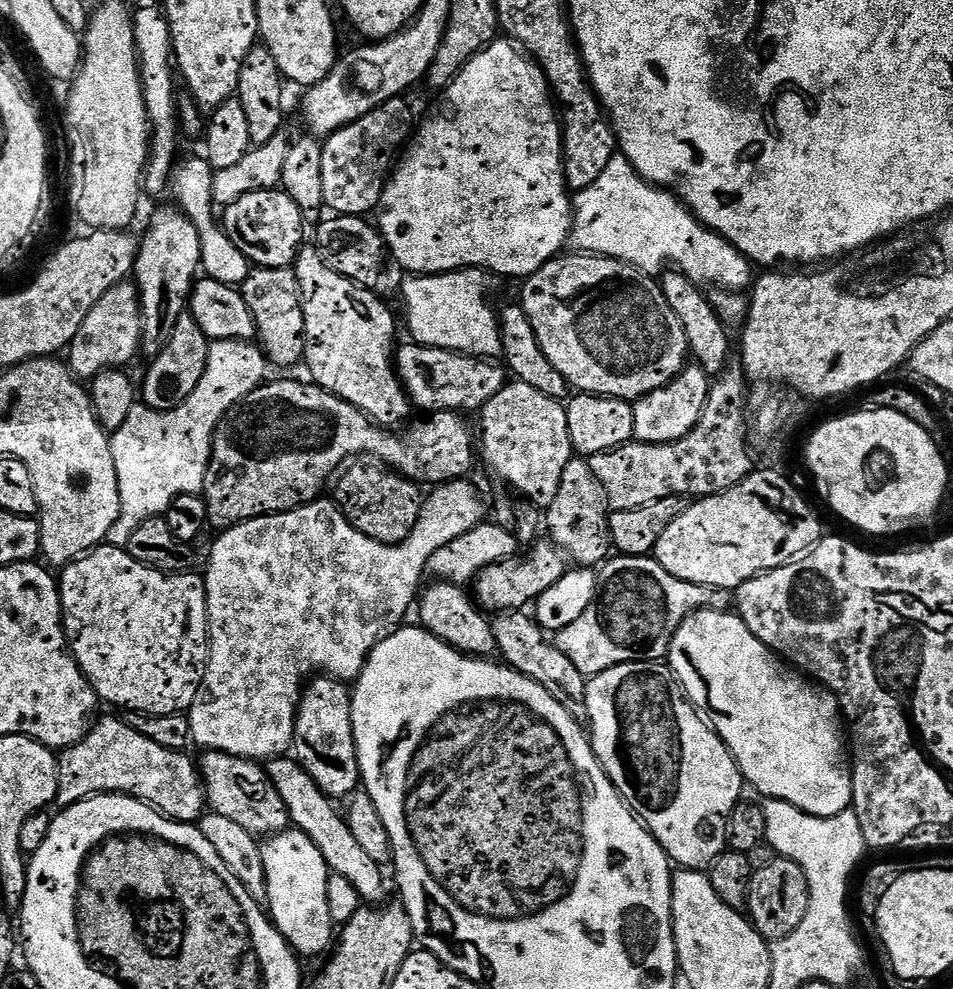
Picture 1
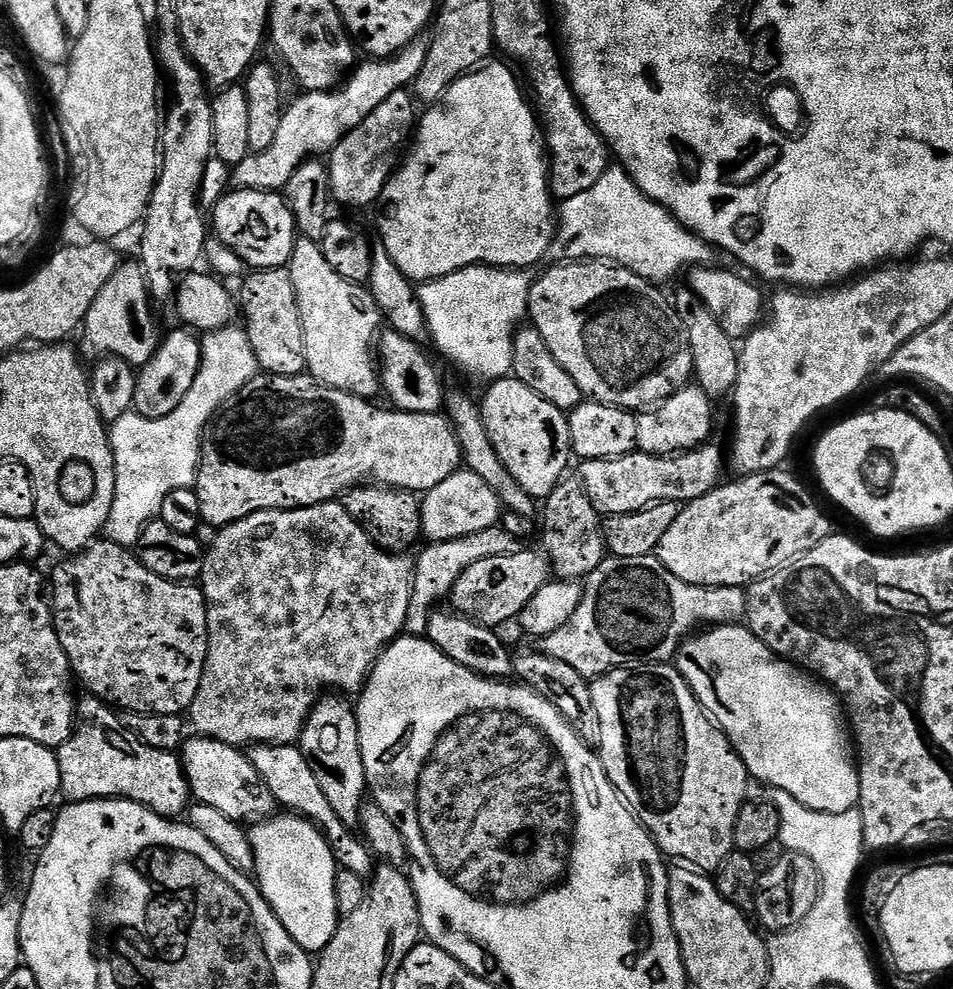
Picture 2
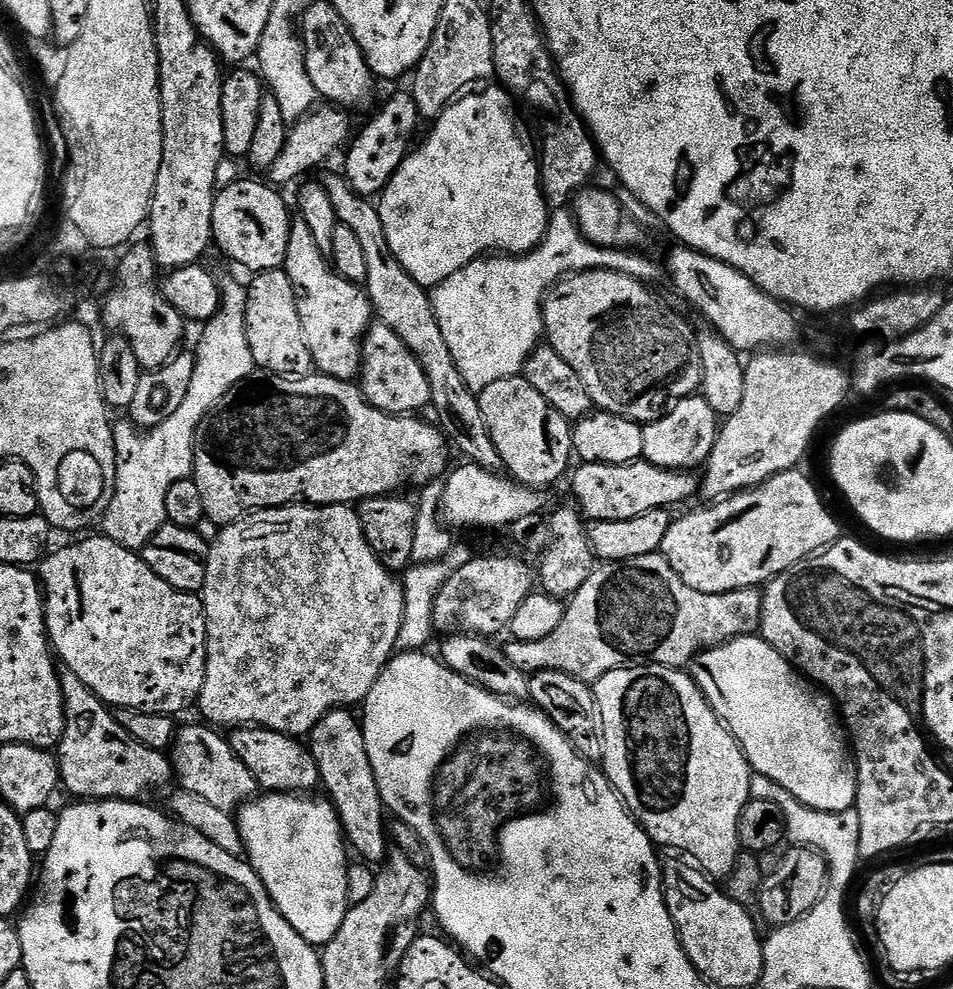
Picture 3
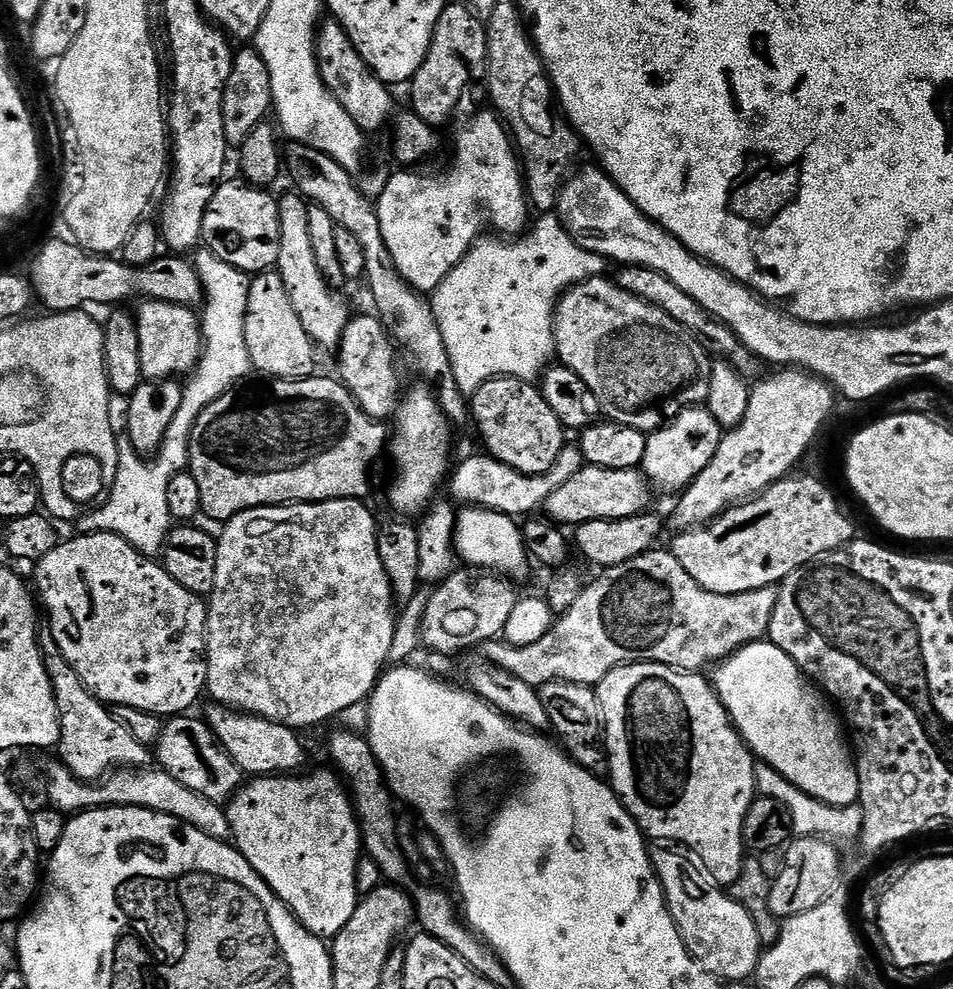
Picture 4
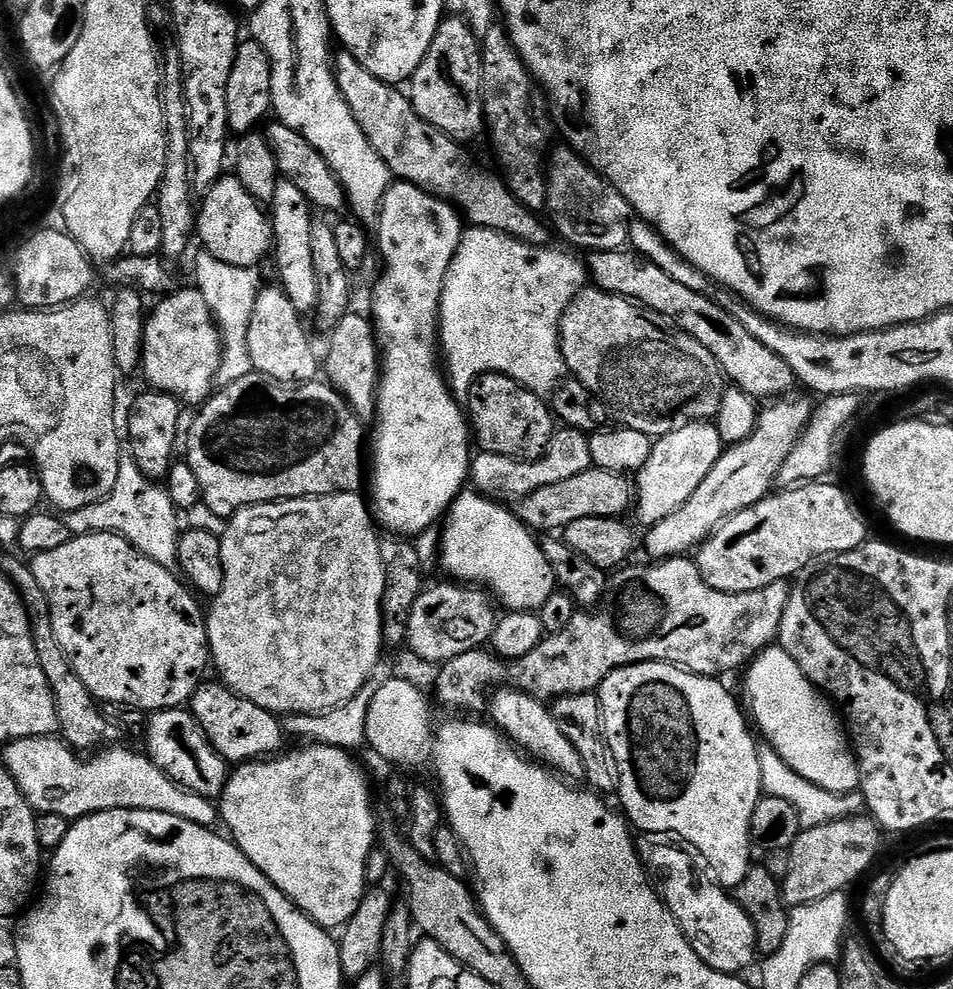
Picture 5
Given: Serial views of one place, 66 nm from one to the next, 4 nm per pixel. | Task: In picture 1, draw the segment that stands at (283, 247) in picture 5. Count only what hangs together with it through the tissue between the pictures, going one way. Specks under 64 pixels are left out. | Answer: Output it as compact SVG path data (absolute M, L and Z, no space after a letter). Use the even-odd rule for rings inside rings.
M315 246L301 247L294 267L300 287L300 301L304 307L303 363L308 364L311 383L350 402L350 406L366 413L373 424L389 430L403 425L403 420L414 412L414 405L404 391L394 367L394 345L397 343L395 314L375 296L377 293L373 289L350 282L350 278L342 278L342 274L330 270Z

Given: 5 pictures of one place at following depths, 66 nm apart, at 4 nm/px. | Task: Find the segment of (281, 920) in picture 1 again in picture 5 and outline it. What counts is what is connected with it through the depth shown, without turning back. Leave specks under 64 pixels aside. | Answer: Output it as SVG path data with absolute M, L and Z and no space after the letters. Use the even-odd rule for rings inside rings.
M313 742L302 747L306 748L296 748L293 752L284 750L271 758L253 760L233 767L224 792L218 798L218 816L222 824L224 820L225 826L229 828L227 831L236 847L242 850L242 854L246 854L250 862L254 862L254 866L258 866L258 870L262 870L262 874L271 884L278 886L278 890L286 894L286 898L294 907L305 912L320 927L340 930L354 918L366 891L366 858L370 858L372 849L378 844L378 815L376 816L375 810L372 809L372 792L368 789L368 776L360 769L360 764L351 751Z

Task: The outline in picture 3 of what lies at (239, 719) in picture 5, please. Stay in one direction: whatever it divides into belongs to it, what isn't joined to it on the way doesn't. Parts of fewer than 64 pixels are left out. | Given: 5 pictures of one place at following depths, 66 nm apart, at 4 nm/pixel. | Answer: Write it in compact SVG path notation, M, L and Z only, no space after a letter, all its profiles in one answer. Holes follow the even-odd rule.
M240 726L235 729L233 736L227 737L228 745L242 758L242 762L254 774L261 789L269 792L294 792L308 794L312 787L320 784L318 766L314 762L311 751L304 748L299 739L287 736L281 732L275 732L269 728L257 728L255 726Z

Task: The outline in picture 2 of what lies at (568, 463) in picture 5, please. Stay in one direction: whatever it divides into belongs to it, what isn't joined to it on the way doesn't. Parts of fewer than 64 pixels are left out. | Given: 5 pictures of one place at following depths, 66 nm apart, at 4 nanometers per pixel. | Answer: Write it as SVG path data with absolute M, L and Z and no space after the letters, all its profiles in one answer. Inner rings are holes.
M461 470L450 474L446 482L438 482L434 490L423 493L420 517L424 523L423 535L429 541L440 544L497 527L502 520L502 505L498 494L486 486L478 474Z

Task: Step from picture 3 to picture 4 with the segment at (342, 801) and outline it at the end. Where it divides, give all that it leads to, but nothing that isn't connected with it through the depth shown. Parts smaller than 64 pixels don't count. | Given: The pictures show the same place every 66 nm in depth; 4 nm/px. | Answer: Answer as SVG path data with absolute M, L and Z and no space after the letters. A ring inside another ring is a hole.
M339 731L328 740L328 756L332 759L331 767L344 781L348 794L352 798L352 806L360 822L360 843L363 855L374 858L374 862L378 862L378 870L387 883L408 886L408 883L414 880L414 873L405 856L406 848L396 840L388 840L388 836L396 832L396 812L392 809L394 796L388 787L387 780L384 779L384 771L376 761L374 750L361 733Z

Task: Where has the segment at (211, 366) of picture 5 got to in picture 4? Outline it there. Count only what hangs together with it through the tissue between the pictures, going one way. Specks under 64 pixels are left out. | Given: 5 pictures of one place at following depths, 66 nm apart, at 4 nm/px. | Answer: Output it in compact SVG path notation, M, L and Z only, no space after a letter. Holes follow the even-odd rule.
M146 300L139 305L140 312L135 313L138 326L138 342L142 354L142 377L144 380L167 380L175 377L176 372L191 373L199 365L204 337L200 331L201 317L191 308L183 308L177 304L167 304L157 300Z

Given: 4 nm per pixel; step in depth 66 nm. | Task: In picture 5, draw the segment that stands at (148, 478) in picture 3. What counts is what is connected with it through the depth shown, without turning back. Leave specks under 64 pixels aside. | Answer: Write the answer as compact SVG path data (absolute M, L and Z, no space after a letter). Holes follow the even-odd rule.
M201 251L199 255L196 260L194 287L202 294L202 298L206 298L206 306L210 306L216 326L220 329L224 356L220 360L216 384L223 386L238 382L238 378L246 378L252 373L250 346L246 343L246 338L250 331L250 314L254 314L254 302L262 287L262 281L256 277L256 268L230 266L230 262L222 262L222 258L214 258L205 251ZM126 446L120 449L118 482L114 482L114 490L110 490L107 498L90 506L82 506L82 510L74 510L63 517L73 536L84 536L87 532L109 532L141 550L148 550L152 543L158 544L156 559L160 566L171 572L179 569L177 542L181 531L178 518L179 511L170 502L167 487L147 480L142 470L138 470L134 454Z

